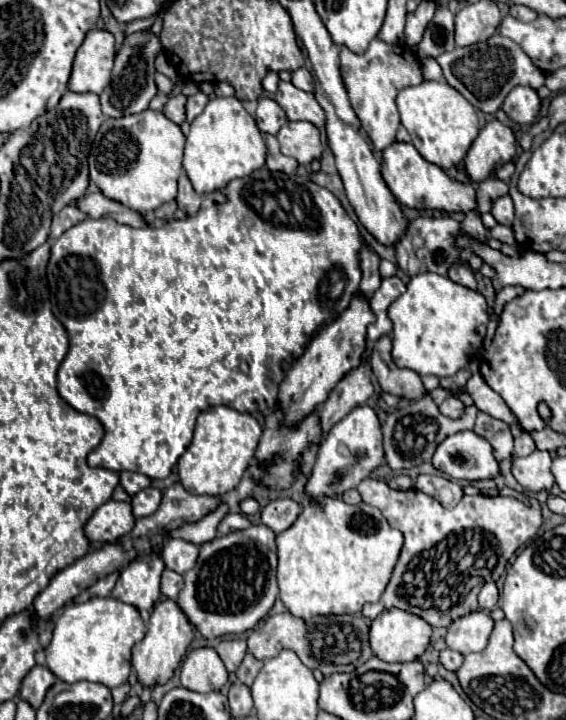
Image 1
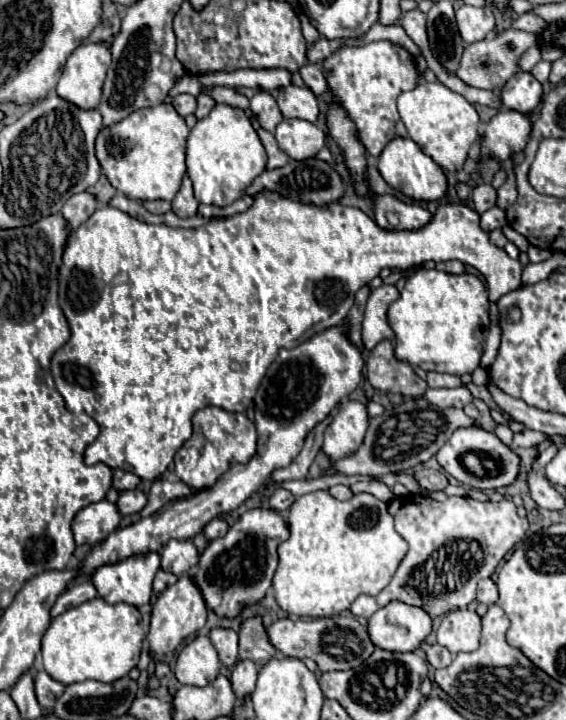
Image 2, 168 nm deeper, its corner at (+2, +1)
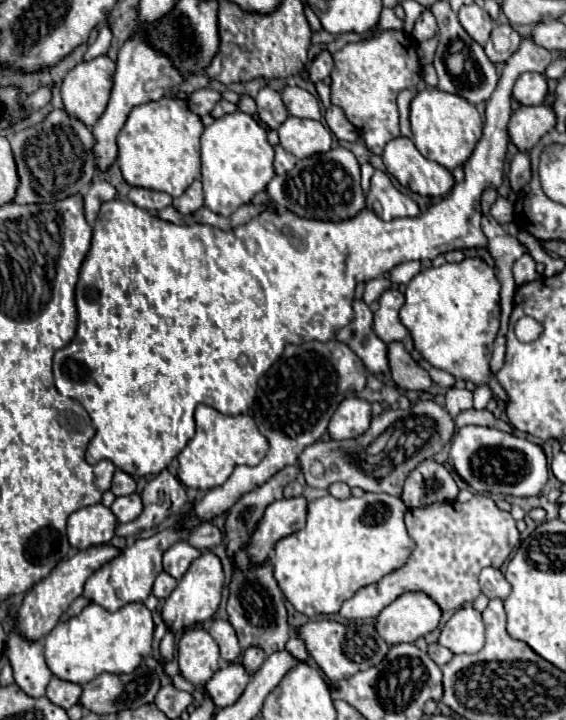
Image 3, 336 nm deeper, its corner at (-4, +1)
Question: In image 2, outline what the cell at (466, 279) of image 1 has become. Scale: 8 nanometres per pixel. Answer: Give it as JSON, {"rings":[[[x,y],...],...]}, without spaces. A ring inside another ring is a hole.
{"rings":[[[451,260],[451,262],[439,262],[436,264],[437,270],[443,270],[447,274],[465,274],[465,266],[459,260]]]}

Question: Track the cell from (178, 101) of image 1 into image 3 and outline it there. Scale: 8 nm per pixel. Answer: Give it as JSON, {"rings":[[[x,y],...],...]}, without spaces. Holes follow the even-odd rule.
{"rings":[[[197,90],[189,96],[189,108],[199,114],[199,116],[205,116],[211,112],[211,108],[221,100],[221,94],[217,90]]]}

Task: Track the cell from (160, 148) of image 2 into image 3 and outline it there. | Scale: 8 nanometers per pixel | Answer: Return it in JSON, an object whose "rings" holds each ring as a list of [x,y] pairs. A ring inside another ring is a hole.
{"rings":[[[163,96],[155,102],[135,106],[117,138],[119,158],[117,164],[123,178],[131,186],[167,192],[181,196],[193,180],[201,178],[199,136],[203,134],[201,118],[189,110],[187,100]]]}

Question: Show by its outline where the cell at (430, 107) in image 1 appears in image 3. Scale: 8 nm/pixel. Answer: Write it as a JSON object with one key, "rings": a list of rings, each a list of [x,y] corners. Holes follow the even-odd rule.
{"rings":[[[427,88],[419,92],[411,102],[411,130],[415,136],[417,150],[447,170],[463,166],[471,156],[475,144],[481,138],[483,120],[473,104],[463,100],[461,96],[441,92],[437,88]]]}

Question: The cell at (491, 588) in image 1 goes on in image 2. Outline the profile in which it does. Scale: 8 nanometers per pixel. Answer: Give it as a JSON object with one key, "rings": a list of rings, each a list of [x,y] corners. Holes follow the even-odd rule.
{"rings":[[[491,578],[481,580],[479,586],[477,586],[477,602],[491,606],[491,604],[497,602],[497,598],[499,598],[499,594],[497,594],[497,586],[493,584],[493,580]]]}

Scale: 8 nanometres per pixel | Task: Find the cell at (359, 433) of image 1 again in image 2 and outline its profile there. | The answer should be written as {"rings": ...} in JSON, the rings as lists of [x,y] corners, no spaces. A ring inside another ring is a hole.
{"rings":[[[349,398],[341,400],[333,422],[325,430],[323,452],[329,456],[329,460],[341,460],[345,456],[351,456],[363,444],[367,426],[367,408],[361,402]]]}

